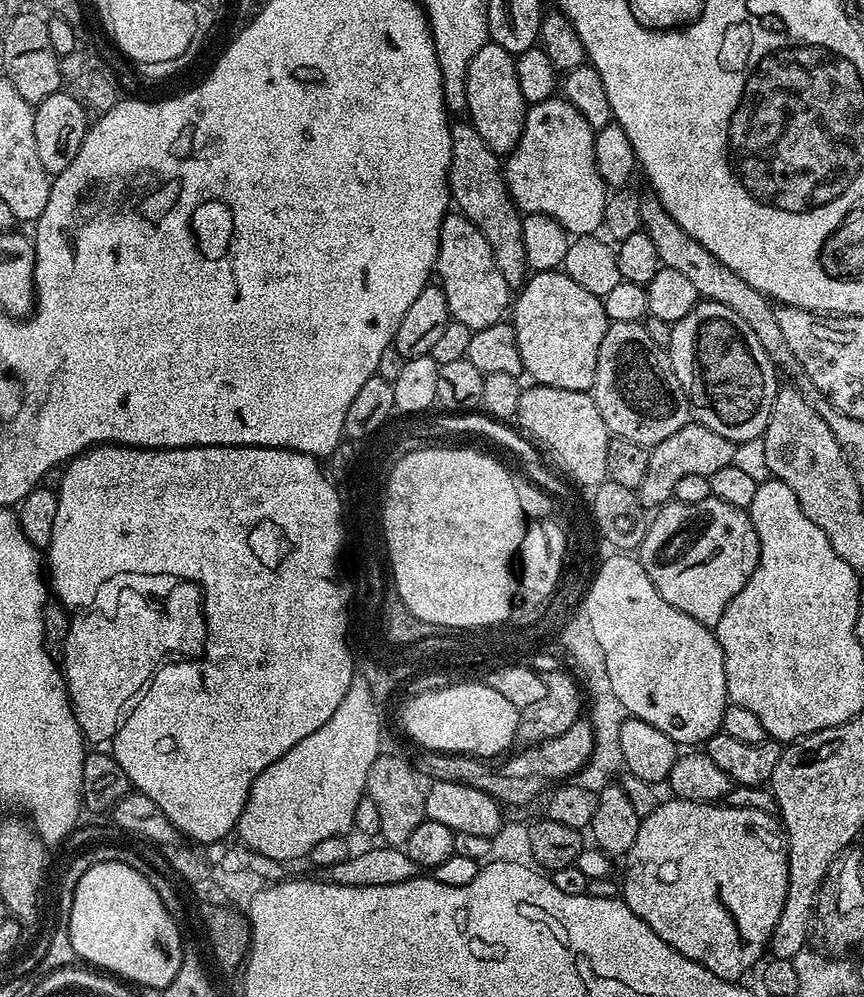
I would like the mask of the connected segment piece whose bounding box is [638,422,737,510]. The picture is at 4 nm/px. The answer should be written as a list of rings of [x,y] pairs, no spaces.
[[[689,422],[682,426],[678,434],[670,434],[670,438],[651,445],[646,478],[642,478],[638,489],[641,503],[645,509],[659,509],[673,499],[675,484],[681,478],[686,478],[686,474],[713,476],[718,470],[722,470],[737,459],[736,448],[737,445],[733,441],[722,438],[722,434],[714,434],[714,430],[710,430],[704,424]]]

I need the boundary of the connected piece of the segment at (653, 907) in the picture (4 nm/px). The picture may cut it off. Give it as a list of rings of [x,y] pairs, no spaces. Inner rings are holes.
[[[668,798],[668,801],[657,803],[656,809],[649,816],[641,819],[638,826],[638,834],[634,837],[634,846],[630,846],[626,857],[628,865],[624,868],[624,880],[622,879],[622,899],[666,946],[674,946],[678,954],[682,954],[690,962],[698,962],[723,980],[739,981],[756,963],[761,963],[760,955],[769,947],[772,931],[782,914],[782,906],[786,902],[786,886],[788,885],[788,842],[783,827],[775,815],[762,810],[730,808],[724,802],[711,804],[699,804],[693,800],[681,800]]]

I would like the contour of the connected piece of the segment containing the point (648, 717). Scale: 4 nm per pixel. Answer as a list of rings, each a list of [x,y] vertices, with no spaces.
[[[612,555],[616,556],[599,561],[595,576],[587,585],[588,597],[584,600],[582,612],[588,616],[605,655],[606,671],[614,694],[629,717],[658,726],[658,730],[662,730],[662,734],[670,737],[677,746],[703,745],[714,733],[721,731],[720,723],[730,703],[724,659],[715,631],[702,626],[702,622],[694,622],[690,614],[674,610],[674,606],[654,590],[654,582],[650,582],[635,555]]]

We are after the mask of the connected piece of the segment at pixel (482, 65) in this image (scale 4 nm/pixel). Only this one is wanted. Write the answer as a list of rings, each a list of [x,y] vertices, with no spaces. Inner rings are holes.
[[[491,42],[484,44],[474,58],[468,63],[466,74],[466,98],[468,99],[467,115],[471,124],[482,134],[486,146],[497,154],[507,154],[516,148],[524,129],[526,105],[522,90],[518,90],[516,73],[516,56],[502,50],[502,46]]]

